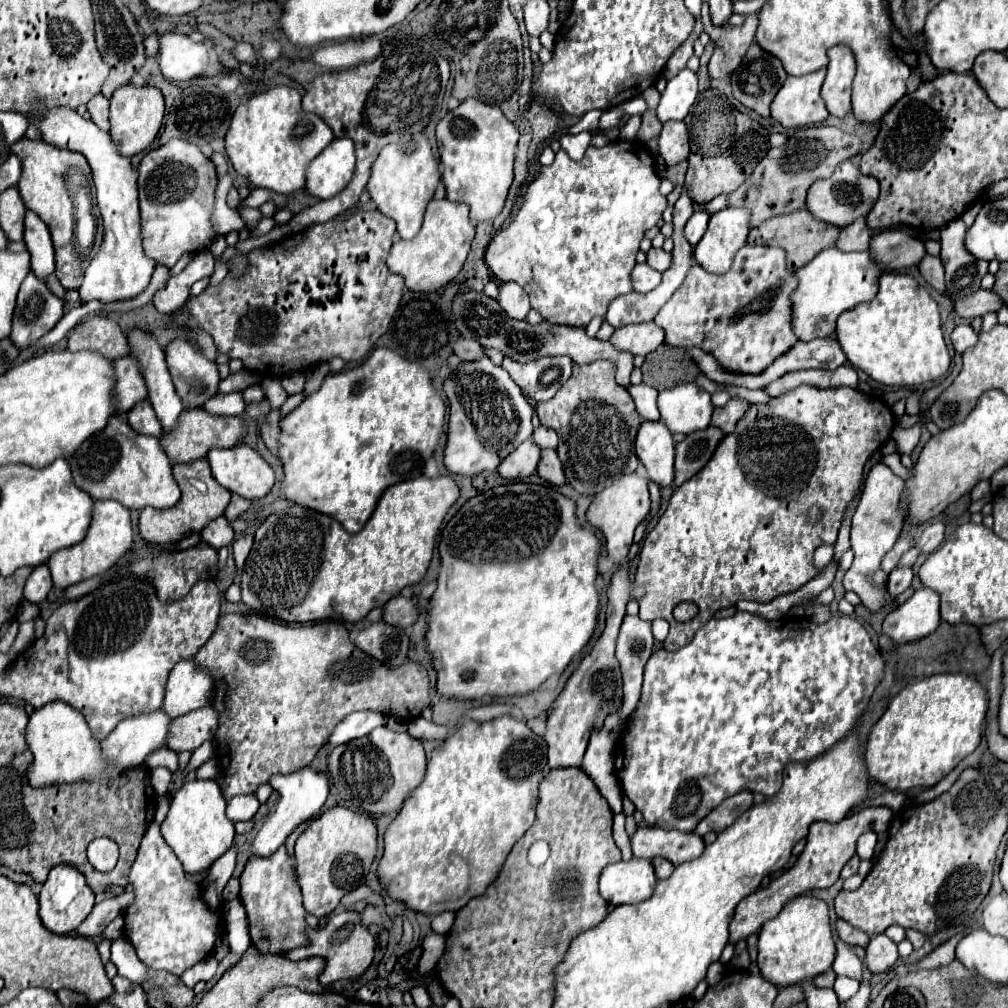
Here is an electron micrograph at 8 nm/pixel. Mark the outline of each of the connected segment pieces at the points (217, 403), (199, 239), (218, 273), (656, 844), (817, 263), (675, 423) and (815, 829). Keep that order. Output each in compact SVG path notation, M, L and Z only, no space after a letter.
M217 393L203 405L203 409L213 415L241 415L245 411L245 401L241 393Z
M169 139L165 145L149 151L139 165L139 205L141 233L147 257L159 265L173 267L181 255L199 253L213 243L211 211L215 201L215 167L197 145L183 139Z
M218 257L216 258L215 262L215 268L214 273L211 276L210 283L208 284L208 287L213 285L217 286L223 279L226 277L228 273L227 263L222 262L222 258Z
M639 827L637 833L631 837L633 857L641 859L655 859L665 857L673 865L693 861L697 859L705 843L695 833L683 833L683 831L667 831L659 827Z
M831 247L815 255L815 259L797 269L795 275L799 285L791 295L793 333L799 341L813 341L817 337L833 335L835 321L843 311L863 301L871 301L877 295L877 275L881 275L881 269L869 259L869 253L843 253L837 247Z
M683 383L673 389L661 391L657 405L661 421L673 433L685 435L707 429L715 409L711 403L711 395L695 383Z
M863 807L857 813L847 815L843 821L839 823L827 823L827 821L815 821L809 827L809 835L807 835L807 845L803 849L803 853L799 855L797 863L787 869L783 875L779 875L777 879L773 879L767 887L759 887L755 893L747 895L747 899L743 899L737 909L735 909L735 917L731 921L729 927L729 941L737 943L739 939L747 939L751 933L757 933L761 929L761 925L769 919L773 919L781 907L793 899L803 895L805 891L817 889L817 887L831 887L837 879L839 873L843 869L843 865L855 855L855 845L859 835L873 831L873 833L885 833L889 829L893 811L887 807Z

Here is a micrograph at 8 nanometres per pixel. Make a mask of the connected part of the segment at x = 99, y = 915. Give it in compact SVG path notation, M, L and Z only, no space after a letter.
M123 893L119 897L97 903L93 911L87 915L87 919L77 927L77 933L83 937L99 937L115 917L127 911L127 907L133 903L133 897L133 893Z

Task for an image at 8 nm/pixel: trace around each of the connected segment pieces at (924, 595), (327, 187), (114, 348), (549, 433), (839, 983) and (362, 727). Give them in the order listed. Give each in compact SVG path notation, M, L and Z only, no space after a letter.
M921 587L901 607L885 617L881 633L895 645L903 645L931 635L939 623L939 595Z
M333 139L305 169L305 193L315 199L335 197L353 177L355 149L351 139Z
M93 315L73 327L69 333L69 351L97 351L107 359L129 355L129 343L121 327L107 319Z
M539 425L539 427L533 431L533 441L535 441L541 449L545 449L545 447L557 449L557 443L559 443L557 433L555 433L553 429L549 429L549 427L543 427L543 425Z
M837 977L835 979L835 993L839 997L839 1001L847 1001L849 997L853 997L859 989L859 981L855 979L849 979L849 977Z
M361 711L361 713L349 715L333 731L333 735L329 739L329 745L337 747L337 745L347 743L347 741L351 741L355 737L363 737L363 735L371 733L379 725L385 725L385 717L375 713L375 711Z

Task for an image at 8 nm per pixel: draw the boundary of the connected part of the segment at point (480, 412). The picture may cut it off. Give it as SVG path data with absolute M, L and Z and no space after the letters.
M489 357L461 361L443 381L443 391L449 401L445 467L451 473L475 477L483 471L495 471L511 451L531 437L533 407L527 403L509 373L491 363Z

